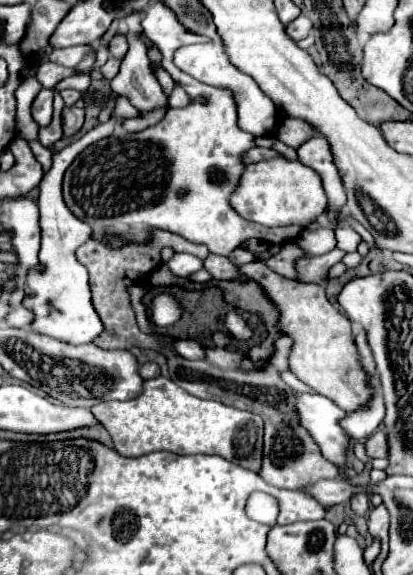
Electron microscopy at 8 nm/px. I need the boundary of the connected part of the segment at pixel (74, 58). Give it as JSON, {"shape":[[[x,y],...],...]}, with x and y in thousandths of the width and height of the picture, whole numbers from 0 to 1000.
{"shape":[[[174,80],[174,83],[145,83],[145,87],[131,87],[121,94],[121,104],[145,111],[145,115],[160,115],[160,118],[179,118],[199,97],[213,90],[213,80]]]}

